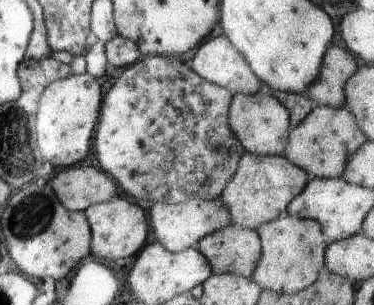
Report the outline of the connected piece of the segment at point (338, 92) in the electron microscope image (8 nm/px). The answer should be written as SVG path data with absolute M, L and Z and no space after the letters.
M329 46L321 66L321 84L315 80L312 86L302 95L309 97L311 102L319 106L345 108L346 98L344 86L357 70L355 58L339 46Z

